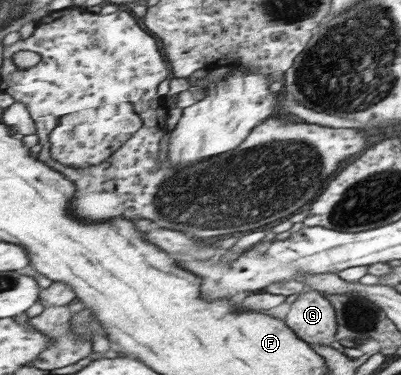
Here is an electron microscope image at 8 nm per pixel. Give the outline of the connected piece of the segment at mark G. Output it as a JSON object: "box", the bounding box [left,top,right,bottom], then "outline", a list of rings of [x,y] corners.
{"box":[285,288,340,348],"outline":[[[311,288],[306,289],[291,305],[285,322],[288,327],[292,328],[292,331],[296,332],[296,335],[309,344],[321,343],[322,345],[340,348],[337,337],[337,332],[339,331],[337,312],[333,303],[323,295],[323,292],[318,292]]]}

